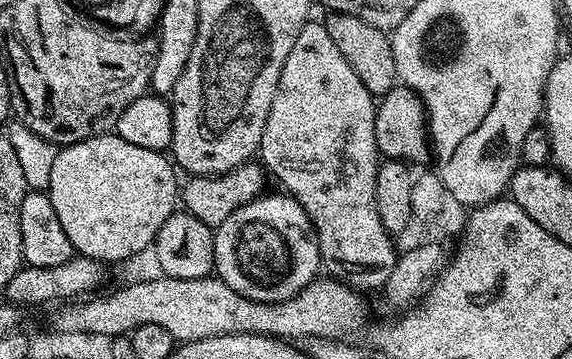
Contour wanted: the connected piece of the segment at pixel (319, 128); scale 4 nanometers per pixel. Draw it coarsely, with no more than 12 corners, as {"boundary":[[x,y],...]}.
{"boundary":[[322,22],[297,33],[257,152],[322,266],[393,273],[376,96]]}

